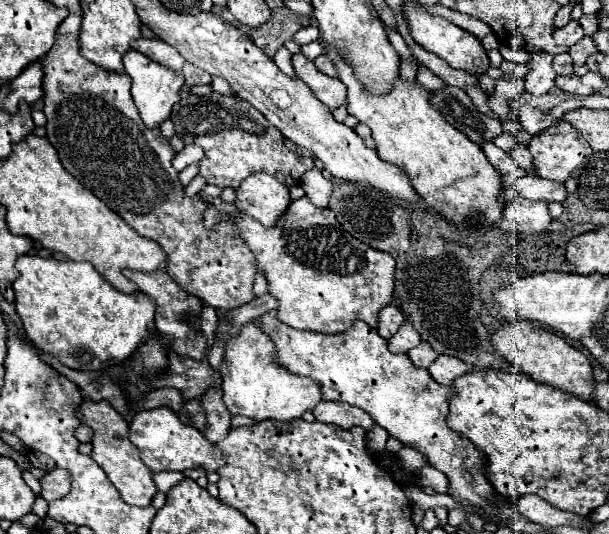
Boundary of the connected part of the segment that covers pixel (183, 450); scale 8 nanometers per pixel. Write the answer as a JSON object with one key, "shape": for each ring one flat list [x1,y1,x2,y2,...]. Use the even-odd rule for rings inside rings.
{"shape":[[154,408,142,410,130,422,130,440,140,450,140,460,152,470,188,470,188,468,204,468,206,472,216,472,224,466,224,456,216,448,216,444,208,442,200,430,194,426,182,424,180,418,170,408]]}

